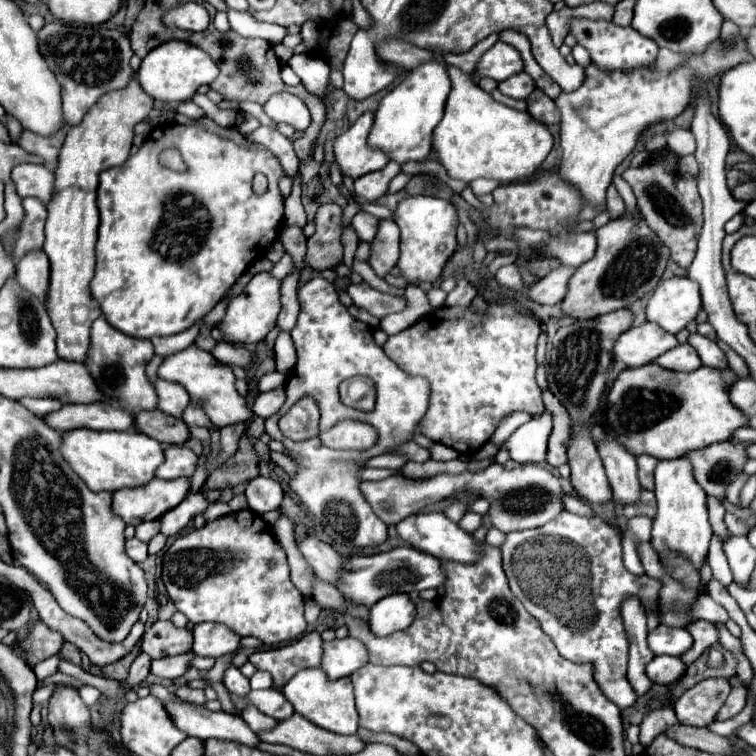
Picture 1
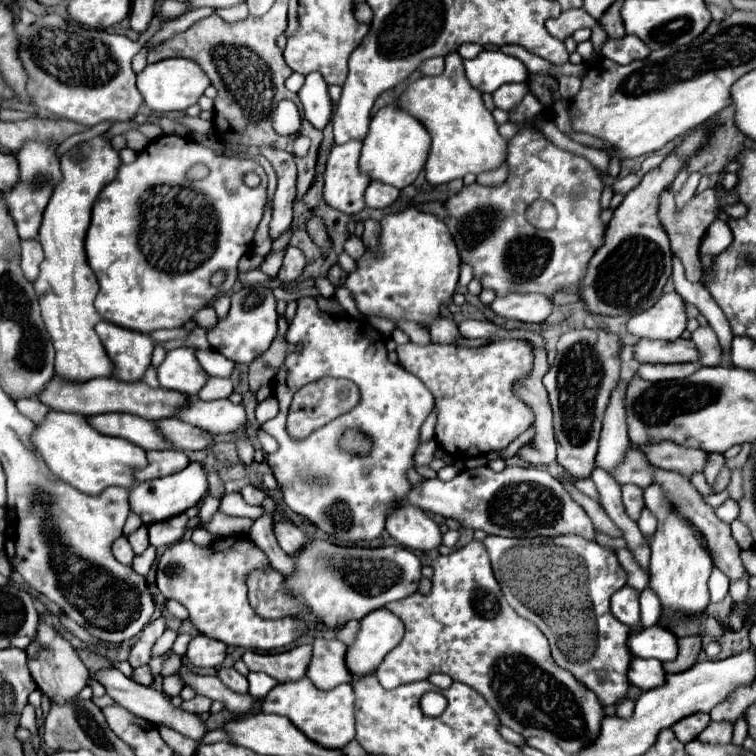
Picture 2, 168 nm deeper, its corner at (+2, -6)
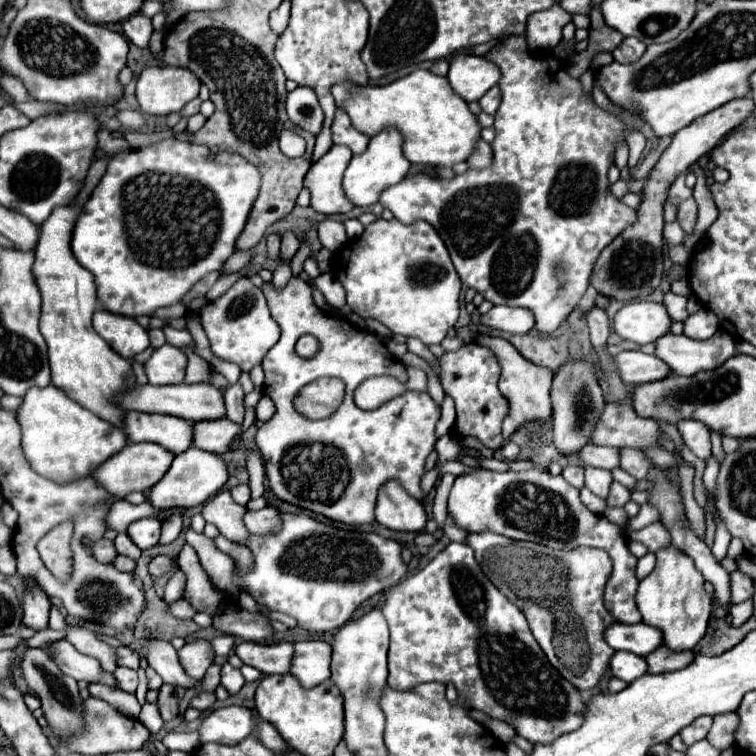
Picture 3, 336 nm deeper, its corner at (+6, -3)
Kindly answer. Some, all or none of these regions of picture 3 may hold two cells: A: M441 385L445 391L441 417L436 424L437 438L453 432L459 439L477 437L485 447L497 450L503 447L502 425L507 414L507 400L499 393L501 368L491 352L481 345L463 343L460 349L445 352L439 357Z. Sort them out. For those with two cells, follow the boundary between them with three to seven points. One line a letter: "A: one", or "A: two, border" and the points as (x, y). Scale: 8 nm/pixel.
A: two, border (446, 394), (452, 399), (456, 414), (452, 428), (453, 431)

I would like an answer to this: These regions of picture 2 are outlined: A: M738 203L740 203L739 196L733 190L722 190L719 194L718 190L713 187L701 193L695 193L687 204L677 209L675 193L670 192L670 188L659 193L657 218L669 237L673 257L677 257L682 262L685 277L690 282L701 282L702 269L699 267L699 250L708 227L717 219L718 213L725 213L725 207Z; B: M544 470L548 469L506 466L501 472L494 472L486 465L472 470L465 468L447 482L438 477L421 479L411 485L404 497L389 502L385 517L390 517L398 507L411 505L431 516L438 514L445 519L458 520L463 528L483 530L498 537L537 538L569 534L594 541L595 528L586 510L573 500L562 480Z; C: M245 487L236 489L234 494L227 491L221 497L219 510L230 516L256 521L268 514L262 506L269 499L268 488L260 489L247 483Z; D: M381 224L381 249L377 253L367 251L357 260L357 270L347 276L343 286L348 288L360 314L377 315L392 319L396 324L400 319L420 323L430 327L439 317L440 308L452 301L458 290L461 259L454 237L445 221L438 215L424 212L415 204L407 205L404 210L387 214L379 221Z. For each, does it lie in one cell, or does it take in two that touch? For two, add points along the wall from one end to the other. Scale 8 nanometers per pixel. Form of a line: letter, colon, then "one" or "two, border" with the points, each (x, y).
A: one
B: one
C: two, border (239, 490), (238, 492), (246, 502), (261, 506)
D: one

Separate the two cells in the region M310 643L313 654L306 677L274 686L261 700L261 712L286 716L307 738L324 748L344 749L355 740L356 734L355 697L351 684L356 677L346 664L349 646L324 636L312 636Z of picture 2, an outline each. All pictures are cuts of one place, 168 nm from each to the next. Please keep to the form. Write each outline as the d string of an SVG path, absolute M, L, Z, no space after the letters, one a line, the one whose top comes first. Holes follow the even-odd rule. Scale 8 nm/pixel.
M312 636L313 654L306 677L320 690L333 690L339 684L352 683L356 677L346 664L348 647L337 639Z
M308 677L296 682L279 683L261 700L261 712L286 716L307 738L324 748L344 749L355 740L355 697L351 683L339 684L326 691L314 686Z

